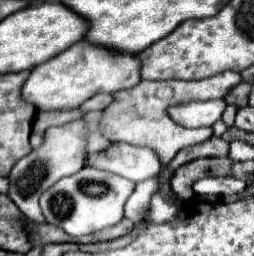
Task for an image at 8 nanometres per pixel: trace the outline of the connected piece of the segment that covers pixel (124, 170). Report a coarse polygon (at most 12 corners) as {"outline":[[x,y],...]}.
{"outline":[[110,143],[86,167],[134,183],[160,173],[150,147]]}

